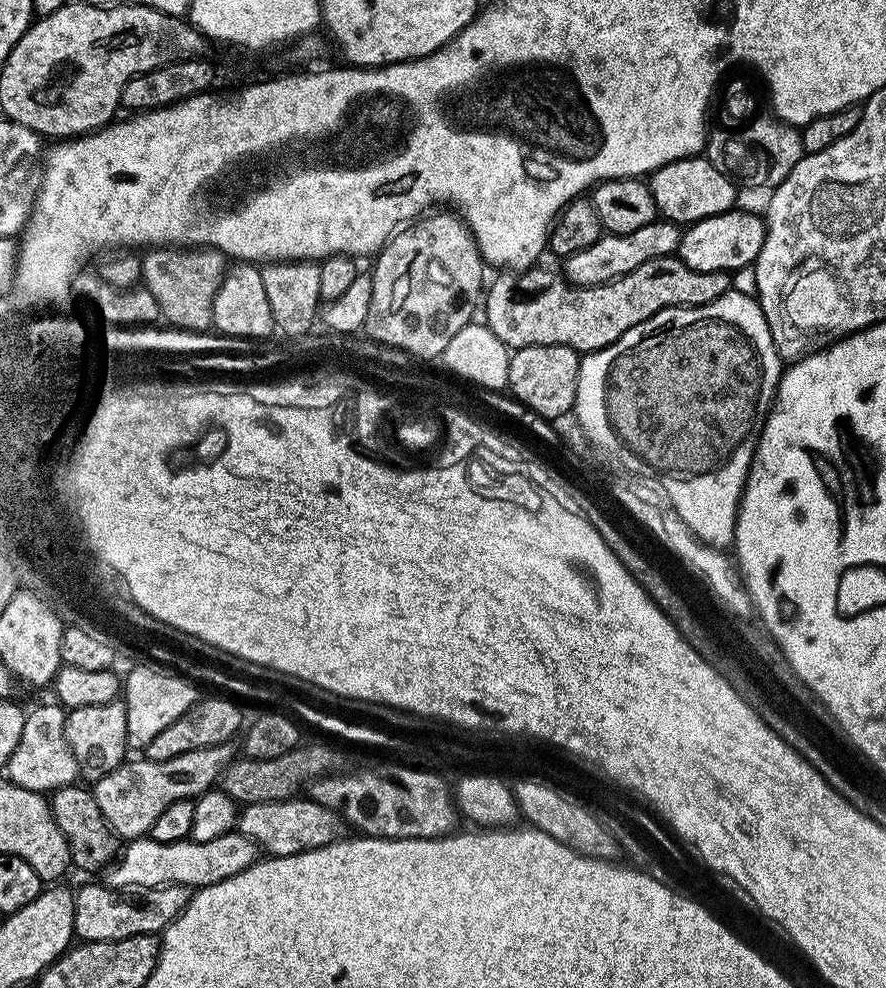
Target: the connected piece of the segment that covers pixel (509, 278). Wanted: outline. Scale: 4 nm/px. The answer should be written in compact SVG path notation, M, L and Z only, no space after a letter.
M669 255L646 261L634 271L596 286L575 287L559 269L546 268L536 264L523 270L501 271L489 283L484 294L482 314L484 322L509 349L515 350L534 345L566 345L580 354L605 351L613 342L634 326L648 321L664 308L696 307L722 298L730 290L729 273L700 272L690 270L679 257Z

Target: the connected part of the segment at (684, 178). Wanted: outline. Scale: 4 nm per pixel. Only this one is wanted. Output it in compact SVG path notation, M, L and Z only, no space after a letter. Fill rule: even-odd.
M697 154L670 162L651 173L650 187L656 195L659 215L679 226L696 224L708 216L731 211L735 207L737 185L732 178L713 164L707 155Z

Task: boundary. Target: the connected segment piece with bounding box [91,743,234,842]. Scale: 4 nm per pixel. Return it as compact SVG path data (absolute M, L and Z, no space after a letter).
M231 743L210 746L202 750L190 750L190 754L178 754L169 760L129 759L113 772L101 776L91 789L102 818L112 827L121 841L129 842L147 837L162 810L179 800L195 801L197 796L209 791L212 784L221 779L224 769L232 763L234 753Z

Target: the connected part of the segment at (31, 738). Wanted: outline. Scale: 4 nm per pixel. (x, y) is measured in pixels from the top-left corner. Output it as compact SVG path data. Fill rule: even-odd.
M59 703L40 704L24 718L22 738L6 766L7 779L26 790L51 794L58 788L77 783L76 759L66 742L64 733L65 709ZM77 776L77 777L76 777Z

